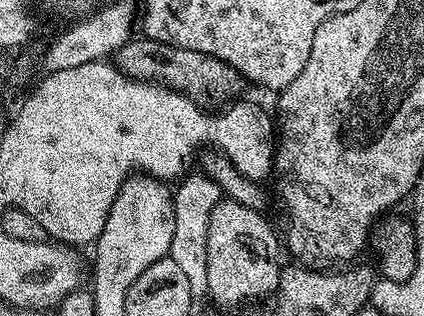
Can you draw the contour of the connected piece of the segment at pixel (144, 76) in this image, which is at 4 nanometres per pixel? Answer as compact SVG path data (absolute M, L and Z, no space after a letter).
M142 35L125 42L113 55L113 64L134 81L150 81L152 85L163 85L166 89L184 93L196 103L231 103L244 96L245 78L236 69L229 67L229 63L201 51L189 51L189 47L173 47L169 43L153 41Z

